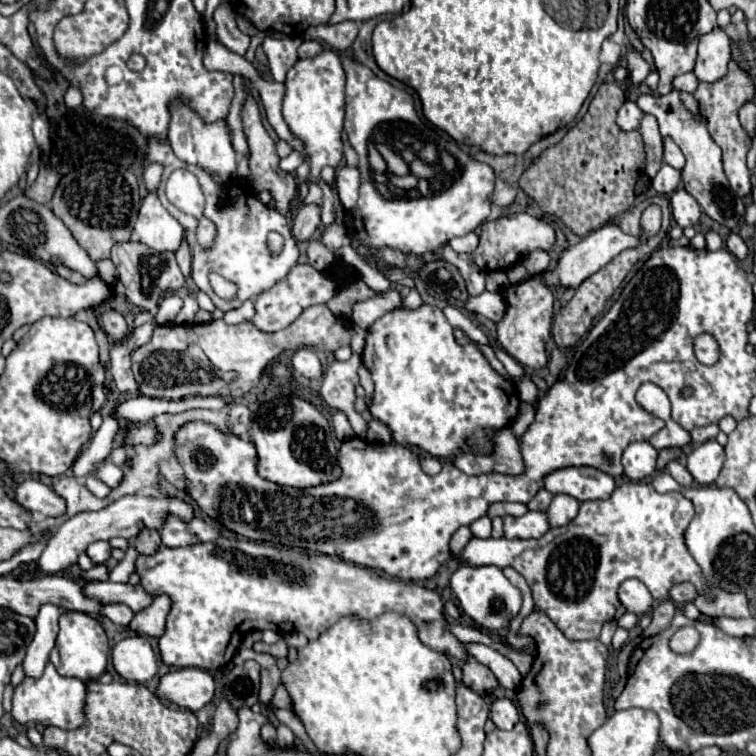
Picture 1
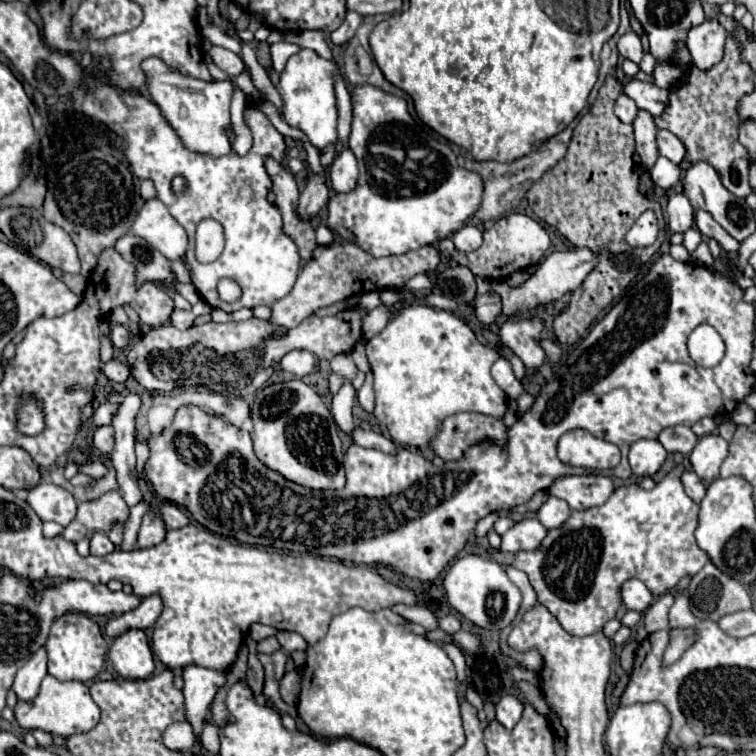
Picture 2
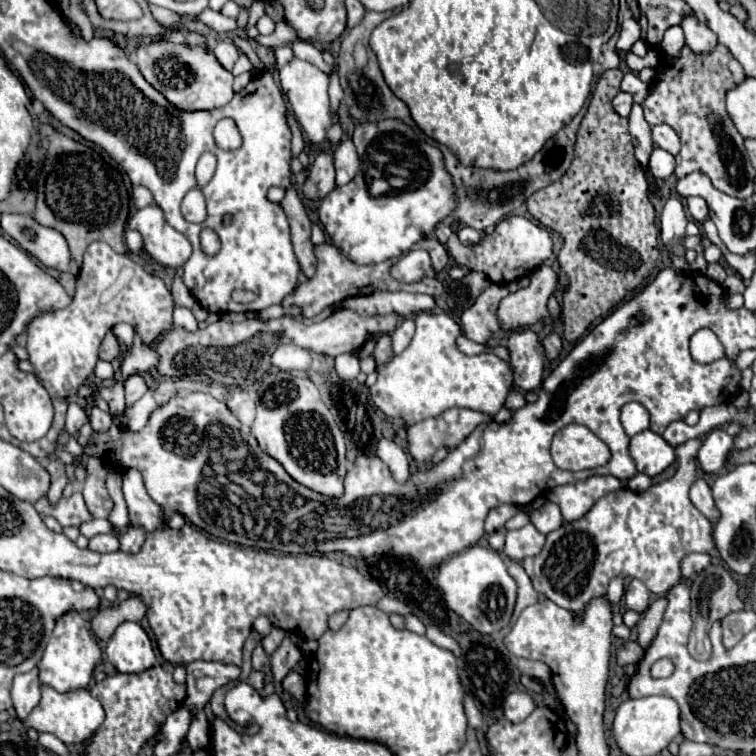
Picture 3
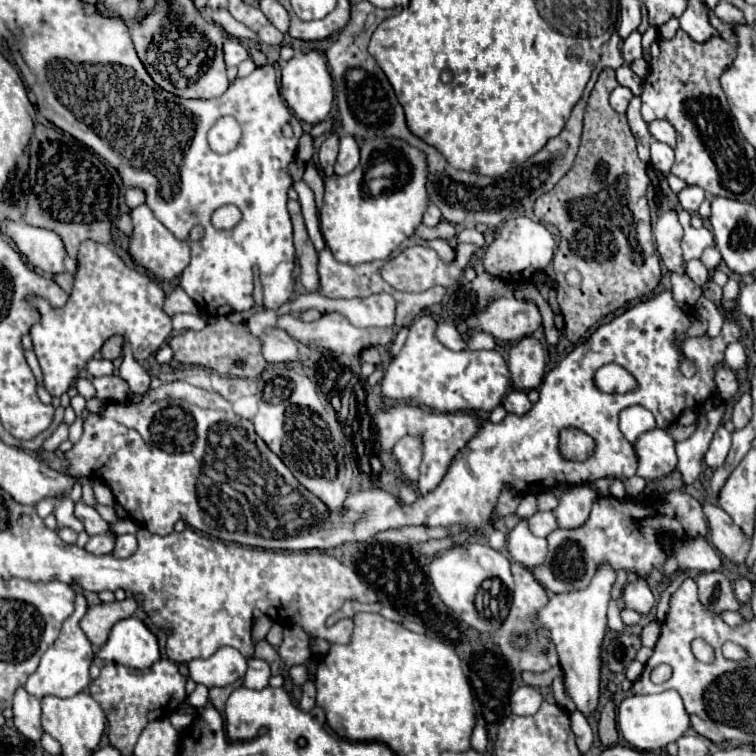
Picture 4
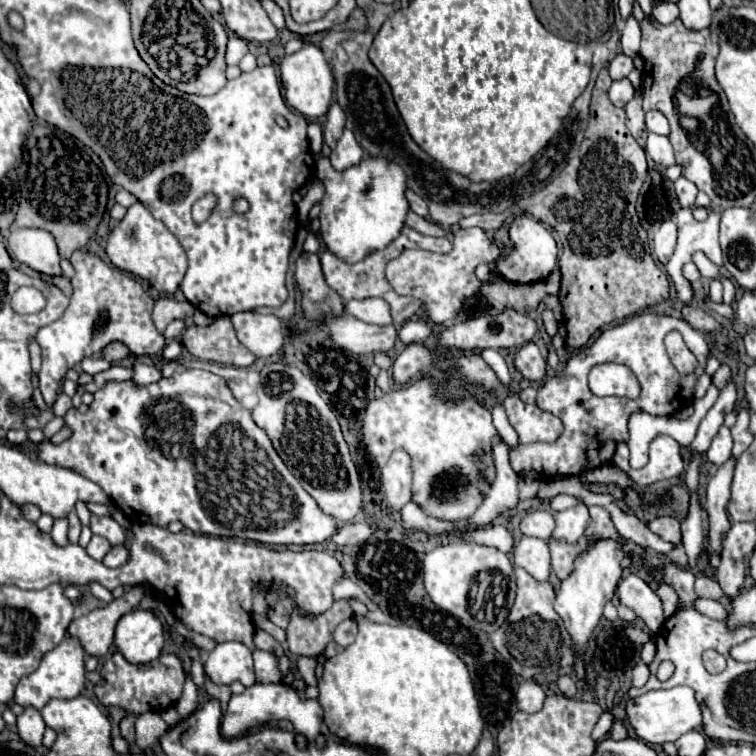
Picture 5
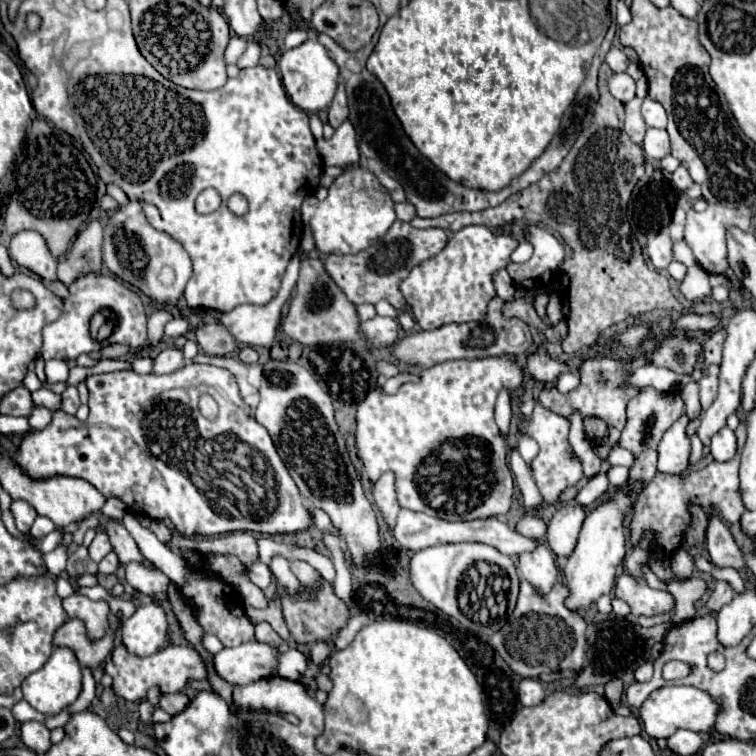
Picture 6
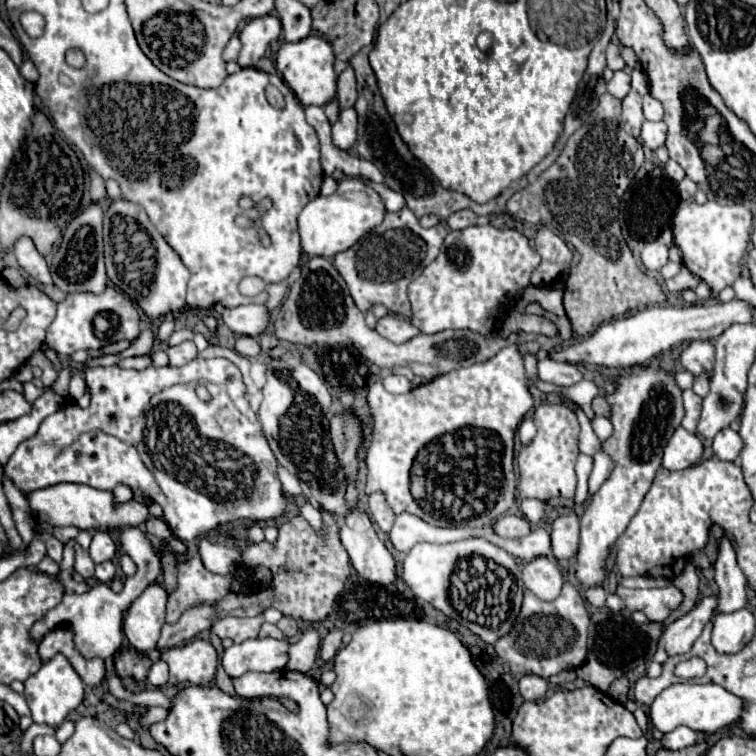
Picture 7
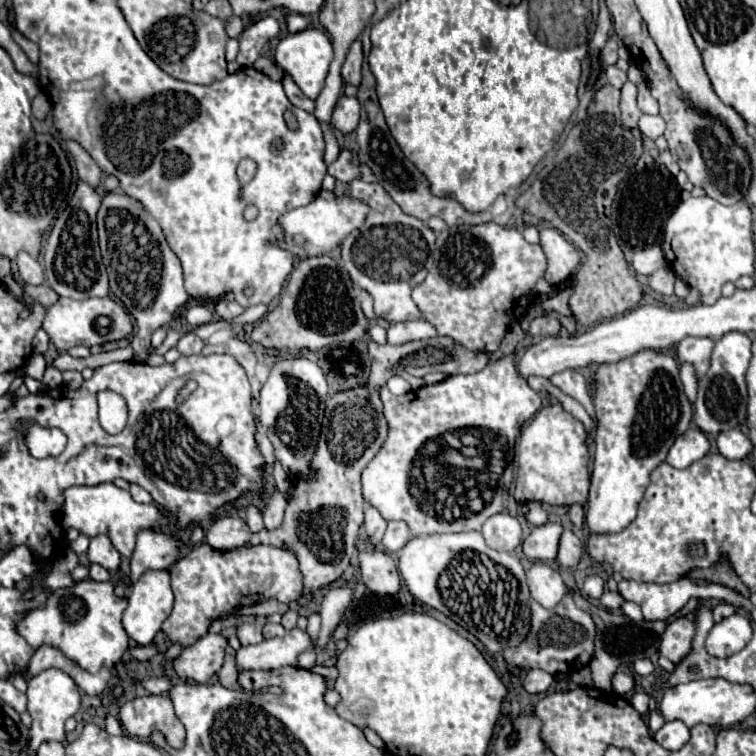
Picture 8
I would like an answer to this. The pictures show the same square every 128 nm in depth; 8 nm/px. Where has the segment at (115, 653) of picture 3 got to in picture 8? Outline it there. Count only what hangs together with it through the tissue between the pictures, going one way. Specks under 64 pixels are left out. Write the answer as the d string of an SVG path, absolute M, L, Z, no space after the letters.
M146 570L130 588L128 608L124 610L122 626L136 644L146 646L154 640L154 636L158 634L164 620L172 614L172 608L174 608L174 594L172 594L172 588L170 588L168 570Z

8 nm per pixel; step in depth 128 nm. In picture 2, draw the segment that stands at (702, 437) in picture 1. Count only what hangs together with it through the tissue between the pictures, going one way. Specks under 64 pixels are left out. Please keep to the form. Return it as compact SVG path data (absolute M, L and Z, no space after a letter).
M702 418L702 420L698 420L698 422L692 426L692 430L694 430L696 436L704 436L704 434L714 432L714 430L716 430L716 424L714 424L712 418Z

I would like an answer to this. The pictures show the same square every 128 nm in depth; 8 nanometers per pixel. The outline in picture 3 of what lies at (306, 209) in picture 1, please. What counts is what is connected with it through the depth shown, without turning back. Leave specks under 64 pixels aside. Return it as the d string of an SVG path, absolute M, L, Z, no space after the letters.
M322 150L312 166L308 168L308 178L304 184L304 196L310 200L324 198L332 188L336 186L334 182L334 158L330 150Z

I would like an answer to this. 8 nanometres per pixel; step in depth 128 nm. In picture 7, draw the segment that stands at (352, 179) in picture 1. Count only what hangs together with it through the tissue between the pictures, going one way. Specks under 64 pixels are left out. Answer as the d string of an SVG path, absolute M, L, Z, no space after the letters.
M354 108L340 110L340 116L332 126L332 138L338 148L348 150L356 142L356 124L358 124L358 114Z

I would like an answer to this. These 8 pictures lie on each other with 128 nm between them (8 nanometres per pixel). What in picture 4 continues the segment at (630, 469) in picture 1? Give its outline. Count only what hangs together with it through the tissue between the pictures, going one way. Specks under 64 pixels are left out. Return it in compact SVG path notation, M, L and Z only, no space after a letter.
M654 428L650 432L644 432L636 442L636 452L638 476L642 476L644 480L660 480L676 468L674 440L666 430Z

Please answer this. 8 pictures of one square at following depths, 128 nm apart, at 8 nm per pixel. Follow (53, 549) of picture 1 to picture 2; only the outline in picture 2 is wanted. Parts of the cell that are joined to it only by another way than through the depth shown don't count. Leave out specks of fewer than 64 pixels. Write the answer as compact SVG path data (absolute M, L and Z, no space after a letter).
M118 490L104 492L100 498L78 502L76 518L64 528L62 536L70 542L78 542L92 532L108 532L110 524L120 520L126 522L128 506Z

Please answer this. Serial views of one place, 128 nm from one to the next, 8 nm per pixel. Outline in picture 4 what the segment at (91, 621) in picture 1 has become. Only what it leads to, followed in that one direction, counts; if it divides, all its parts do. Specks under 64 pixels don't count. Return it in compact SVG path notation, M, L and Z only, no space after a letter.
M76 594L76 610L74 614L64 622L60 636L56 638L56 642L44 652L38 670L28 678L28 682L24 684L24 690L36 698L44 698L48 694L58 696L58 698L70 698L82 690L88 688L90 684L90 676L88 676L88 668L92 664L94 652L92 652L92 644L88 642L86 634L80 630L78 622L82 620L82 616L86 614L88 604L86 598L82 594Z

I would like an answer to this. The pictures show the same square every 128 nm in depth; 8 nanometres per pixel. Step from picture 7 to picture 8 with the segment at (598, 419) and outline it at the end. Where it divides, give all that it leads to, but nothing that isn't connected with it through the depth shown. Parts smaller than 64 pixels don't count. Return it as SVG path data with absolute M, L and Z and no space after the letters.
M566 370L564 374L554 374L550 378L550 382L554 386L558 386L564 394L576 398L584 408L588 408L592 412L592 398L588 394L588 388L586 388L586 380L580 372L576 370Z

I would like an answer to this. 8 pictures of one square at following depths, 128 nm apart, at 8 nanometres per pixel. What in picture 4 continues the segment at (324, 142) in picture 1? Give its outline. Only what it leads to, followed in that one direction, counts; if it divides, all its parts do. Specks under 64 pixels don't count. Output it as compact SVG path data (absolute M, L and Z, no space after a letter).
M316 50L296 54L282 66L282 88L280 88L284 100L288 102L288 108L306 124L318 124L322 122L330 110L334 100L334 82L326 68L326 60Z

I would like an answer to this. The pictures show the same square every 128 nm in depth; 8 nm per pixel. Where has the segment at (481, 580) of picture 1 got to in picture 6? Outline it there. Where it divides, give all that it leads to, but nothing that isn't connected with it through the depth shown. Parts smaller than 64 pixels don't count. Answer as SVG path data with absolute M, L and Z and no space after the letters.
M446 544L446 546L430 546L424 550L418 550L412 560L410 560L410 580L412 586L420 592L422 598L426 598L430 604L434 604L438 610L442 610L444 614L452 616L452 618L460 618L460 624L466 628L474 628L476 624L470 618L464 618L464 614L460 614L460 608L456 606L456 582L460 582L460 574L464 574L464 570L468 570L474 562L484 560L484 562L496 562L500 568L504 568L508 572L508 576L512 578L512 586L510 586L510 596L512 598L512 606L516 604L516 596L518 596L518 576L516 576L516 566L512 562L510 556L500 554L494 546L488 544Z

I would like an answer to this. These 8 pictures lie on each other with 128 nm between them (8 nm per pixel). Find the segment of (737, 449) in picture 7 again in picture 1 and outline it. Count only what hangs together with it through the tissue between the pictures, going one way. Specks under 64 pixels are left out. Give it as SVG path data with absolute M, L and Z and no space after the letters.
M716 440L702 442L688 454L688 470L694 476L694 480L702 486L714 484L716 476L720 474L724 464L724 446L720 446Z

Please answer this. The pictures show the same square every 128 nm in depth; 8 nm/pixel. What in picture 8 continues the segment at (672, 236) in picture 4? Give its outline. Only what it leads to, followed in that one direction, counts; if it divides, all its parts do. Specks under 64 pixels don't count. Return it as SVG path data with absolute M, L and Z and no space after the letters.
M658 244L650 246L646 250L640 250L632 256L632 268L636 270L636 274L652 274L654 270L658 270L664 264L666 264L666 258Z

